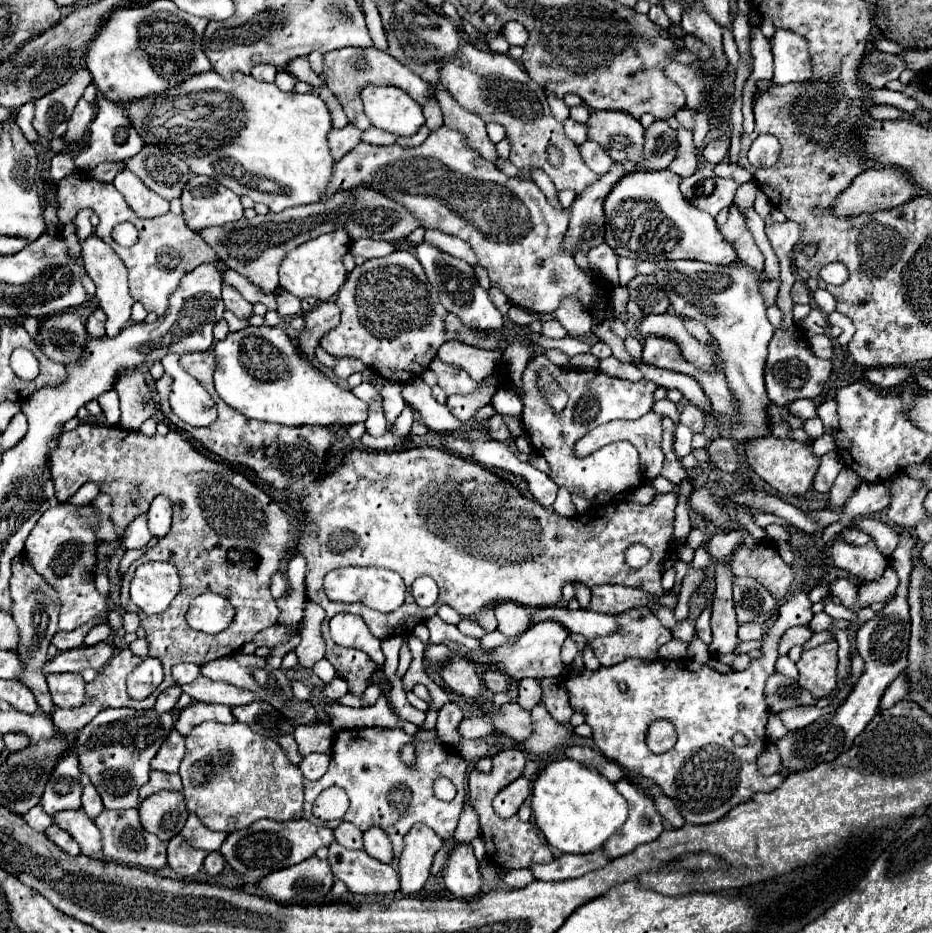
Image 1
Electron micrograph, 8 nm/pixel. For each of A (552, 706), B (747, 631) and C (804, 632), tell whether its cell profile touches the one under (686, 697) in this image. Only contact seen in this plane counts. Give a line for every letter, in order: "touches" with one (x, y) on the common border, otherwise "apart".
A: touches (568, 694)
B: touches (766, 631)
C: touches (784, 632)

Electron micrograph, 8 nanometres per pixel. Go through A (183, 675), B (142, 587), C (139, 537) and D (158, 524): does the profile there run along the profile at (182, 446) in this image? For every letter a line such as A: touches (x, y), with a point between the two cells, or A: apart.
A: touches (179, 663)
B: touches (178, 575)
C: touches (130, 522)
D: touches (166, 497)

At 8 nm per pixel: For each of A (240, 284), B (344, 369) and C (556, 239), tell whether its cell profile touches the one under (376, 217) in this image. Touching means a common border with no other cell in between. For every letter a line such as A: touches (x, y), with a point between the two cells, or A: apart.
A: touches (248, 280)
B: apart
C: touches (380, 193)

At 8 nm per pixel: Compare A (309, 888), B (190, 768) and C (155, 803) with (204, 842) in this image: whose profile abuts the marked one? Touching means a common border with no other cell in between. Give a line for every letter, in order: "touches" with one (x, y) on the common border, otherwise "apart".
A: apart
B: touches (206, 824)
C: touches (184, 823)

